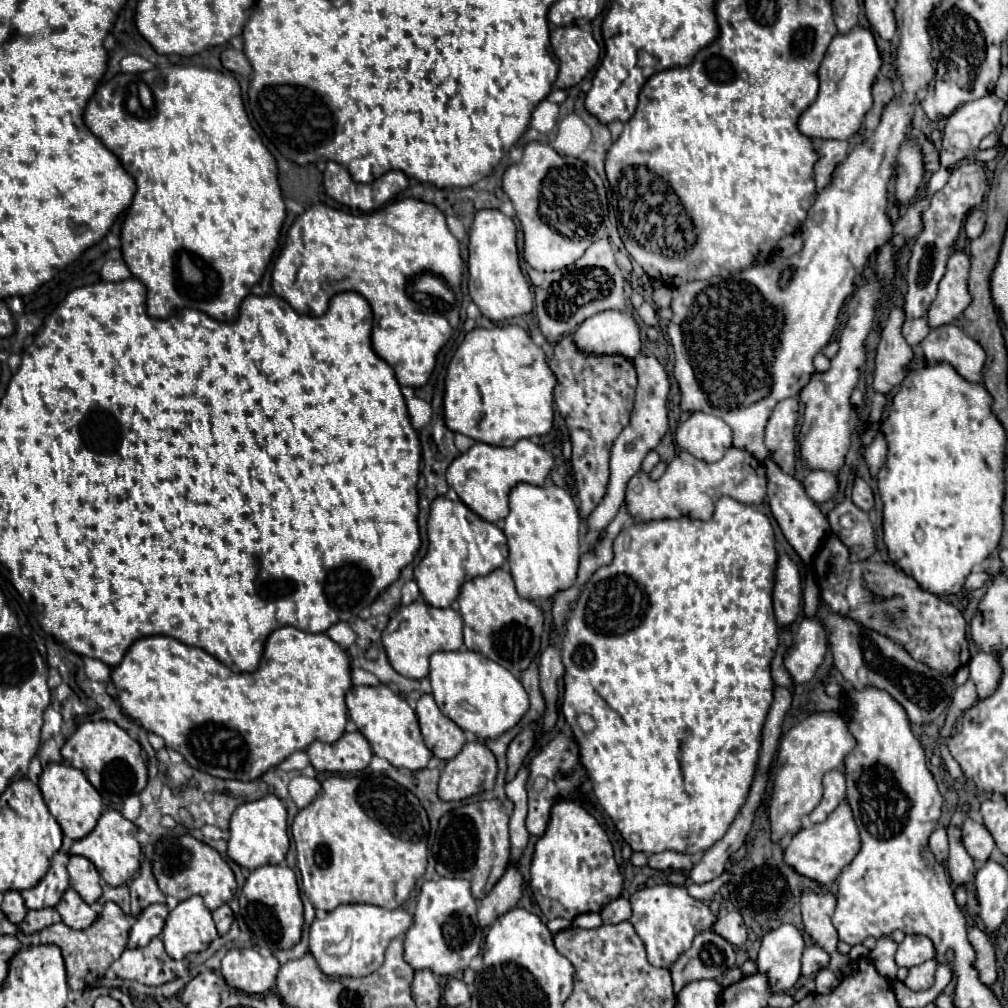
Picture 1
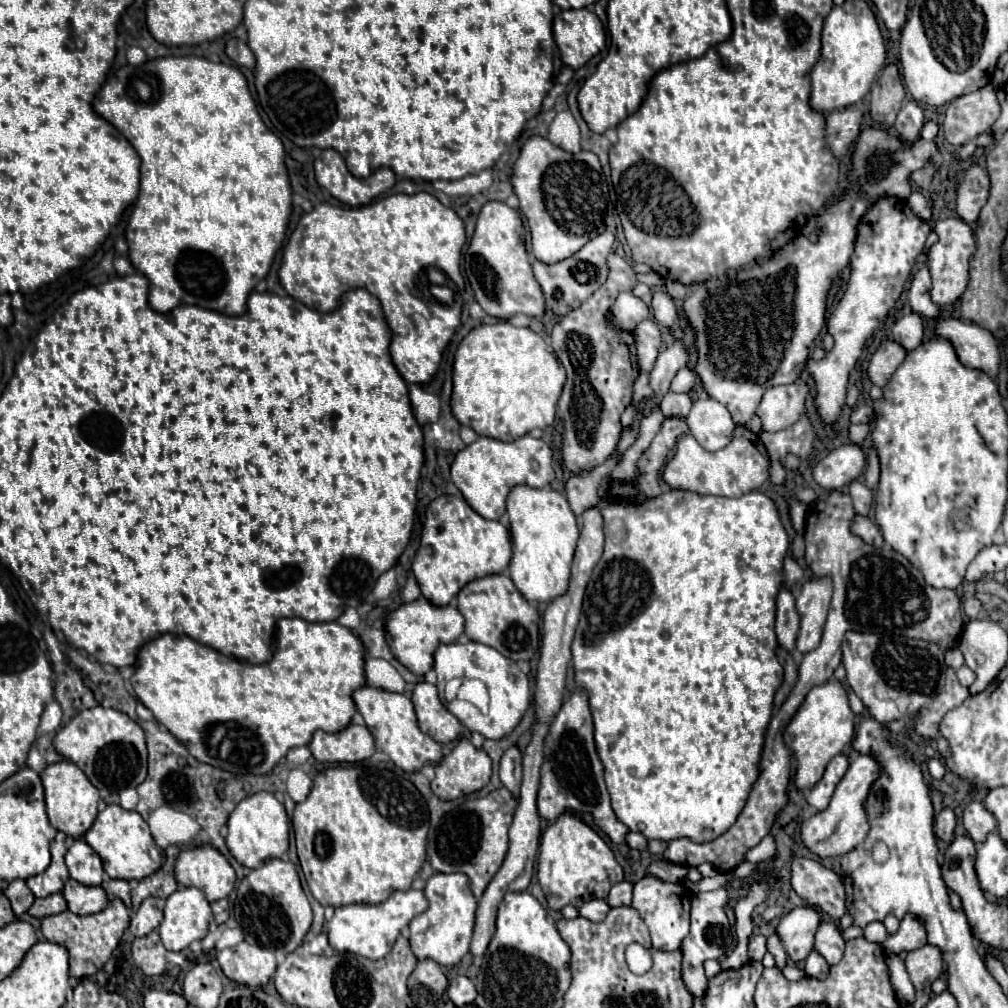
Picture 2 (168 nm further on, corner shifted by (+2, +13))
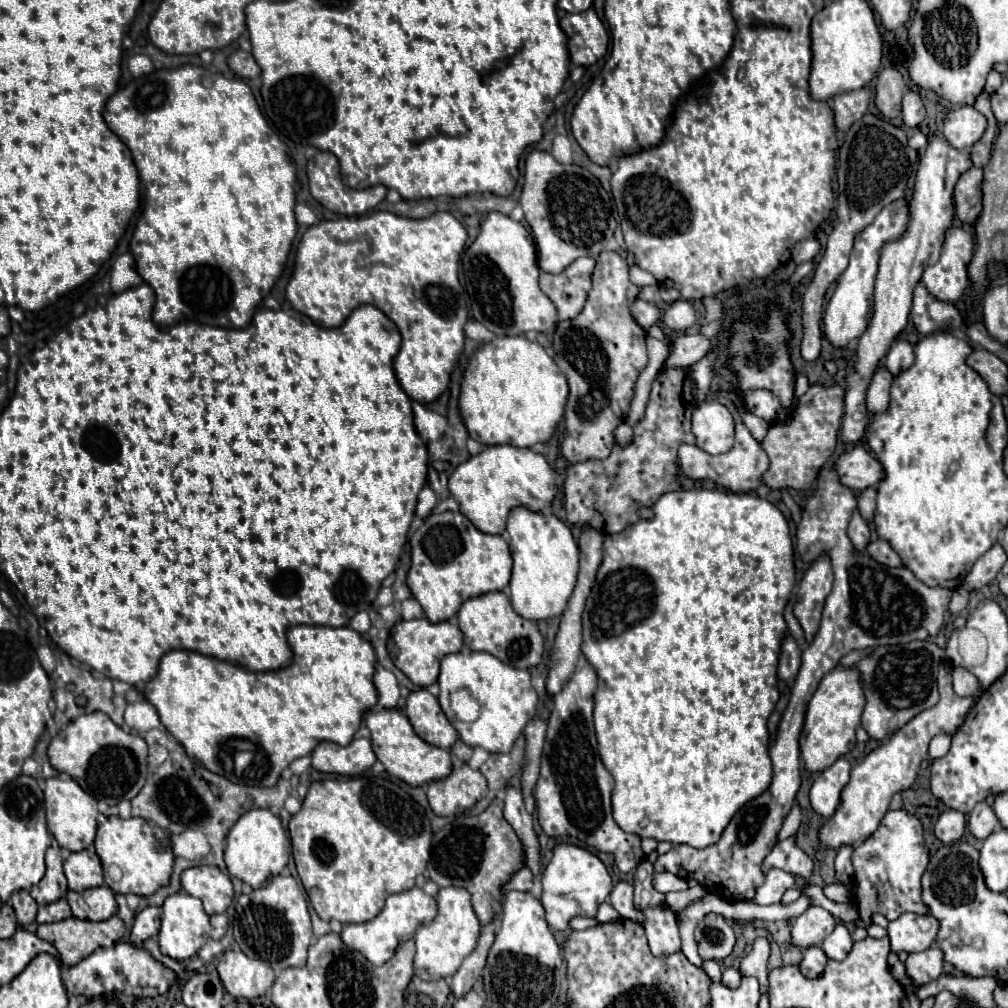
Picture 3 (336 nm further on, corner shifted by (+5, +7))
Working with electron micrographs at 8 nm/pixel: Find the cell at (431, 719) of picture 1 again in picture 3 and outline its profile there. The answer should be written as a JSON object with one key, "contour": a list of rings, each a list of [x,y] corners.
{"contour":[[[420,688],[406,698],[406,716],[414,732],[432,746],[448,750],[458,740],[456,728],[448,722],[438,700],[426,688]]]}

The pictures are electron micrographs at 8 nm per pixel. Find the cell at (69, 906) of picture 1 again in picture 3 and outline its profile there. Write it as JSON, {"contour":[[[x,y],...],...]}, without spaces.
{"contour":[[[98,886],[84,892],[68,892],[66,898],[72,908],[72,914],[82,920],[102,922],[118,912],[114,892],[108,886]]]}

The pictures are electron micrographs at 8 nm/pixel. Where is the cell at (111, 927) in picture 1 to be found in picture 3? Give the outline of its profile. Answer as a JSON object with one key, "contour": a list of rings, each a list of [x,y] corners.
{"contour":[[[112,916],[104,922],[68,918],[56,924],[40,924],[36,936],[54,944],[62,962],[72,966],[102,946],[114,946],[124,932],[124,922],[118,916]]]}

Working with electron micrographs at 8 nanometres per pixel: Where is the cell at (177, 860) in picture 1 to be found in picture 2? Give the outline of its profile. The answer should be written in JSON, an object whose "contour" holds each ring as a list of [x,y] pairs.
{"contour":[[[211,844],[181,850],[175,860],[175,880],[203,890],[209,902],[229,896],[235,888],[235,870]]]}

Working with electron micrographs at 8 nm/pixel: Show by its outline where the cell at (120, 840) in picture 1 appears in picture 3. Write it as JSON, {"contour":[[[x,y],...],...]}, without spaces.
{"contour":[[[118,816],[106,818],[104,824],[98,826],[98,834],[94,840],[96,854],[102,860],[106,884],[116,894],[138,894],[150,896],[158,888],[168,886],[174,866],[174,852],[170,844],[170,832],[156,826],[150,826],[148,820],[128,818],[122,820]]]}

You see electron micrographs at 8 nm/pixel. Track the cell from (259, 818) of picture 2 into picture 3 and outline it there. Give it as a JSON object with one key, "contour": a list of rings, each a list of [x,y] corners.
{"contour":[[[254,808],[240,816],[240,820],[228,832],[228,848],[224,852],[224,860],[230,876],[250,884],[252,888],[264,886],[272,876],[278,876],[290,860],[290,838],[282,828],[278,816],[274,816],[266,808]]]}

